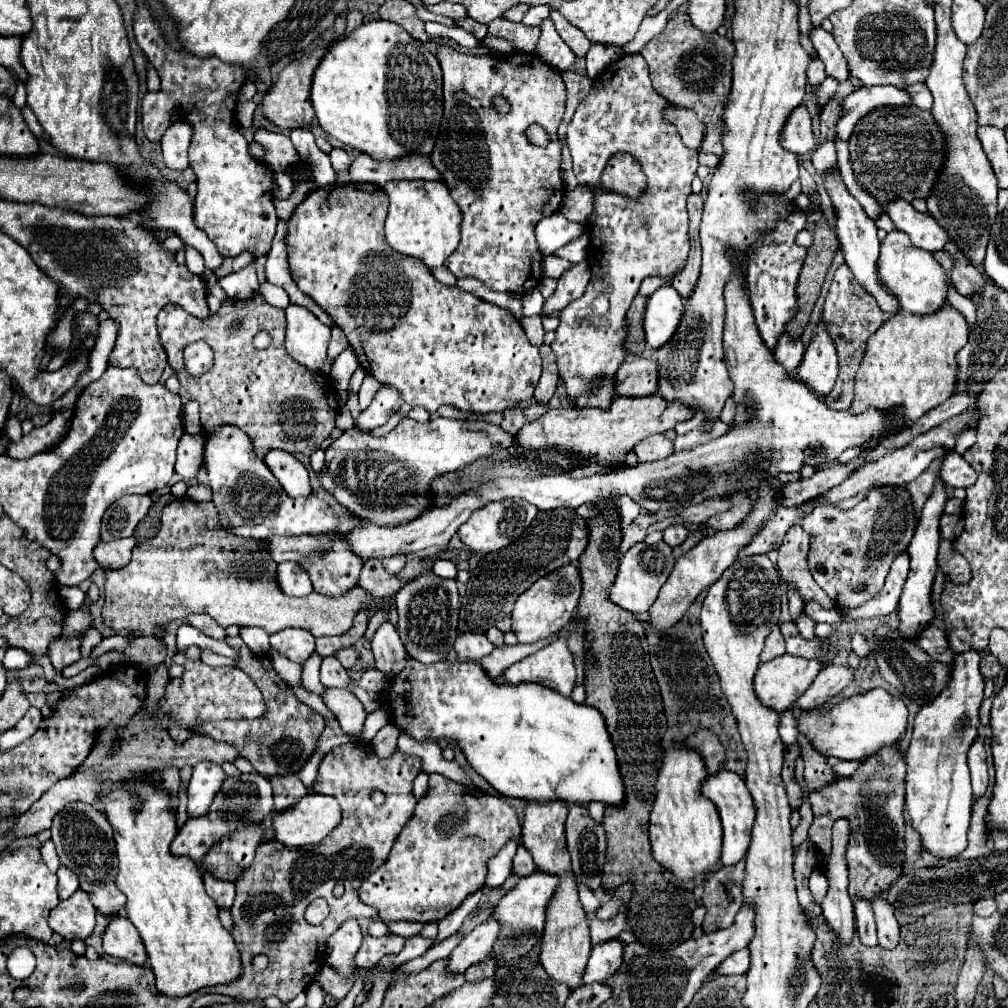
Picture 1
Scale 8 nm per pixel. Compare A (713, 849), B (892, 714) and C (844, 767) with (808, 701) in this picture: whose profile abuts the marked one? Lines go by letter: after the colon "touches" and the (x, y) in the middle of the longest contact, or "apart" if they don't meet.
A: apart
B: touches (810, 710)
C: apart

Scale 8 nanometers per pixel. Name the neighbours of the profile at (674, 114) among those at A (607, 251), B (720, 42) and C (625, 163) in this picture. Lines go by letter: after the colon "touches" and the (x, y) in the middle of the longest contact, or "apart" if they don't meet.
A: touches (676, 129)
B: touches (696, 117)
C: apart

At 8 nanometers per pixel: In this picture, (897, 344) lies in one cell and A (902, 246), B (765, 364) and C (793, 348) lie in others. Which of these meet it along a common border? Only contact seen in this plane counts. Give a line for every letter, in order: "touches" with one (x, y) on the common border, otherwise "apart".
A: touches (923, 314)
B: touches (881, 409)
C: apart

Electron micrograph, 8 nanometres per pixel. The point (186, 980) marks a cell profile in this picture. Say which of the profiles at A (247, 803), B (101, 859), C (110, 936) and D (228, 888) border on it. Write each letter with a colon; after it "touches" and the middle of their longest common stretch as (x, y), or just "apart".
A: touches (180, 854)
B: touches (116, 857)
C: touches (139, 935)
D: touches (206, 890)

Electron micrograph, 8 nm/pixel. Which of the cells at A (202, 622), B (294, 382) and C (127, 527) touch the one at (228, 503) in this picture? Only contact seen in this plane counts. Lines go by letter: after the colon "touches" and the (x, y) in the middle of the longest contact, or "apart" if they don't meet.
A: apart
B: touches (243, 432)
C: apart

